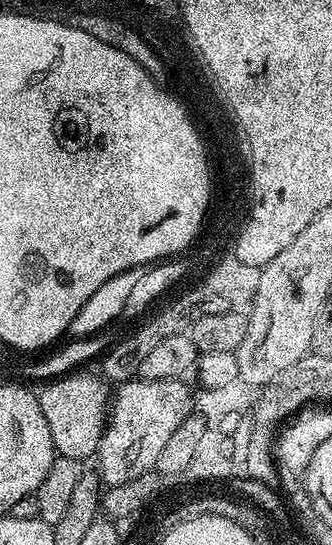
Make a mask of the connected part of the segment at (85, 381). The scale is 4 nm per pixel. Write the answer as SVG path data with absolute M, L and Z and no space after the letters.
M74 371L48 382L44 406L48 421L53 426L53 448L62 457L92 458L105 433L107 414L111 408L111 389L96 372Z

